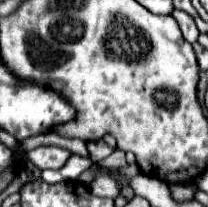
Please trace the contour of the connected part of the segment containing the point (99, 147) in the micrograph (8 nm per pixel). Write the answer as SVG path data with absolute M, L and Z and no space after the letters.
M104 139L88 141L88 143L86 143L86 147L88 147L88 159L90 159L92 163L100 163L102 159L106 159L110 153L117 149L117 147L108 147L108 145L104 143Z

